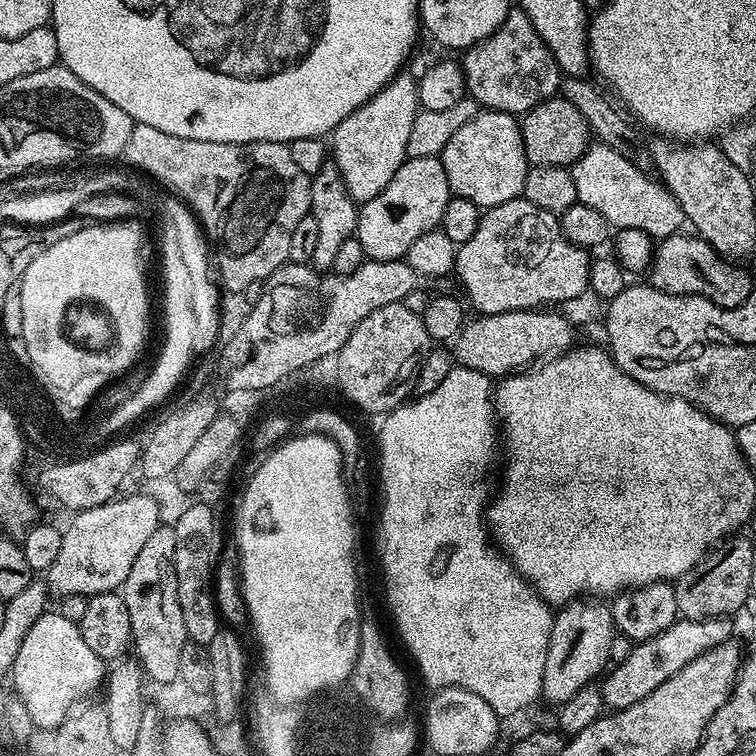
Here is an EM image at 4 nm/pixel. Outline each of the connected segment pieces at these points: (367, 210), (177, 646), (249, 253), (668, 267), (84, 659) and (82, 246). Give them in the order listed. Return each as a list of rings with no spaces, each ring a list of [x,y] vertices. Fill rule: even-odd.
[[[439,156],[405,159],[404,164],[398,166],[398,174],[386,182],[386,190],[359,205],[354,239],[362,242],[367,259],[404,260],[415,239],[439,229],[442,210],[446,210],[451,195],[452,188]]]
[[[161,526],[150,534],[150,539],[142,545],[130,574],[126,574],[122,585],[122,595],[126,602],[126,611],[130,614],[132,648],[145,677],[152,682],[174,682],[180,679],[178,665],[181,660],[182,646],[189,643],[186,626],[182,623],[182,610],[178,607],[178,578],[174,574],[174,546],[176,535],[171,526]]]
[[[133,123],[122,156],[137,173],[151,178],[192,209],[205,236],[214,245],[214,264],[220,267],[218,280],[225,293],[243,293],[252,282],[267,280],[274,270],[289,263],[290,238],[298,222],[310,213],[312,178],[295,164],[287,143],[279,140],[255,140],[245,144],[202,142],[166,134],[155,126]]]
[[[677,234],[663,237],[655,245],[650,265],[651,283],[666,294],[679,296],[701,296],[723,308],[742,306],[750,298],[754,280],[740,262],[726,260],[719,256],[711,246],[695,234]]]
[[[46,610],[22,638],[18,658],[10,673],[10,684],[29,711],[37,728],[54,728],[69,719],[76,700],[88,696],[106,680],[106,664],[86,646],[80,625],[62,618],[59,610]]]
[[[96,222],[89,229],[80,230],[76,234],[70,234],[70,238],[62,238],[58,242],[54,242],[54,246],[50,246],[46,250],[42,250],[42,254],[38,254],[38,258],[34,258],[34,262],[30,262],[30,266],[26,266],[26,274],[20,279],[20,297],[22,298],[22,334],[26,342],[26,350],[30,354],[30,368],[40,375],[39,379],[43,382],[51,382],[51,384],[72,384],[74,378],[79,376],[93,376],[93,374],[110,374],[115,377],[117,374],[124,374],[133,367],[134,360],[132,356],[136,356],[140,352],[140,347],[144,344],[144,335],[148,332],[148,288],[144,285],[144,268],[140,265],[140,232],[128,222]]]

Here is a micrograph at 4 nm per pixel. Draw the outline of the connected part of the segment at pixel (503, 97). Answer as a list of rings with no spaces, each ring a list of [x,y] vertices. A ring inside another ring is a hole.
[[[519,6],[508,9],[508,16],[482,42],[463,53],[462,67],[467,95],[475,100],[481,109],[494,112],[523,114],[538,106],[543,100],[553,99],[560,88],[562,73],[554,54],[542,42],[538,30]]]

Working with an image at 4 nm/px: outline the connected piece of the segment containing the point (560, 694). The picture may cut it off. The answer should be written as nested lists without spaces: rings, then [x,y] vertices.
[[[577,598],[563,605],[555,613],[550,630],[546,670],[542,670],[543,699],[548,699],[554,706],[561,706],[578,690],[595,681],[609,667],[610,642],[616,634],[612,609],[603,599]]]

